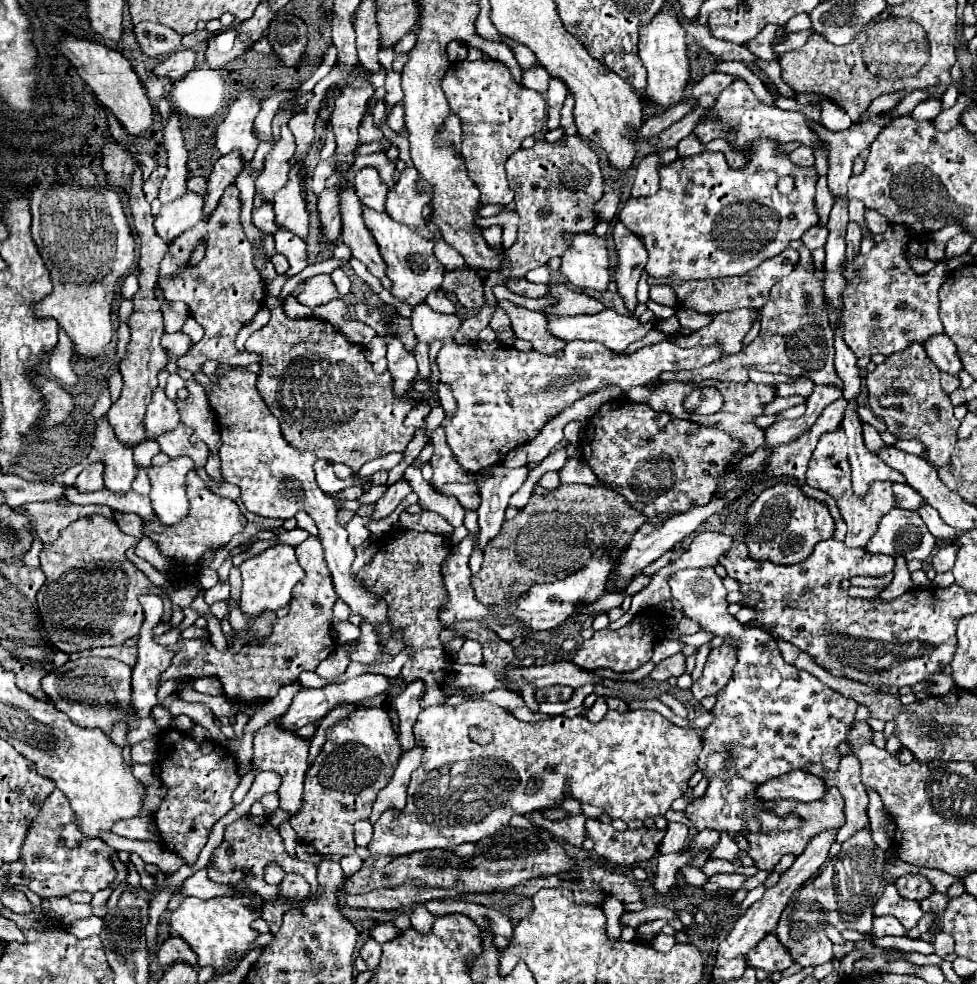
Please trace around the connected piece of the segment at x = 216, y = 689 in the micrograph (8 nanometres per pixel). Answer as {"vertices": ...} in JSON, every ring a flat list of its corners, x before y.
{"vertices":[[204,677,196,679,194,682,194,690,211,696,218,696,223,693,222,685,216,677]]}

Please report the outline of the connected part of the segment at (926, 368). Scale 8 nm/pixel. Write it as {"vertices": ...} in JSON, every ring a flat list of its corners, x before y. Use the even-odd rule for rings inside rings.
{"vertices":[[910,344,902,352,888,356,866,376,868,404,876,418,882,418,888,432,898,440,916,438,924,444,924,458,938,470,948,464,956,444,956,430,960,422,954,418,948,394,940,386,940,370,926,356,922,344]]}

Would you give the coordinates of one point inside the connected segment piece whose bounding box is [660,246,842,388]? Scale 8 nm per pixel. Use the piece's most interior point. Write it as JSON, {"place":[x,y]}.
{"place":[796,339]}

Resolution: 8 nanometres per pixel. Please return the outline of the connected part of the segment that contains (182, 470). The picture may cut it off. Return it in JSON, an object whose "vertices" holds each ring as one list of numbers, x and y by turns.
{"vertices":[[188,456,168,460,166,464,152,466,148,470,148,478,152,484,152,508,164,524,174,524,188,516,184,478,190,470,194,470,194,464,192,460,188,460]]}

